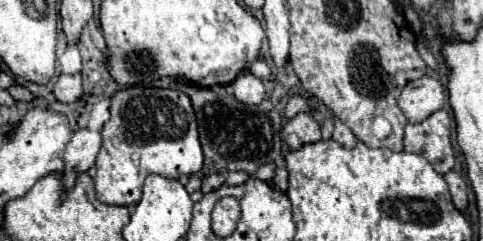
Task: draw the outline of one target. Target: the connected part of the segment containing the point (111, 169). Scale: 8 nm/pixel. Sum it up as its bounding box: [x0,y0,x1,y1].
[94,86,204,206]

